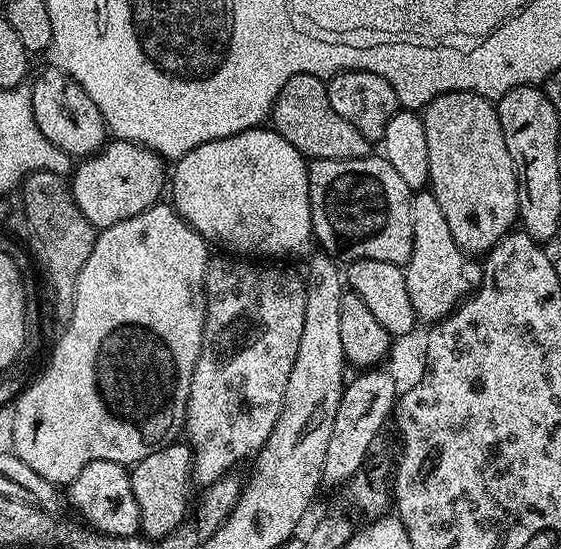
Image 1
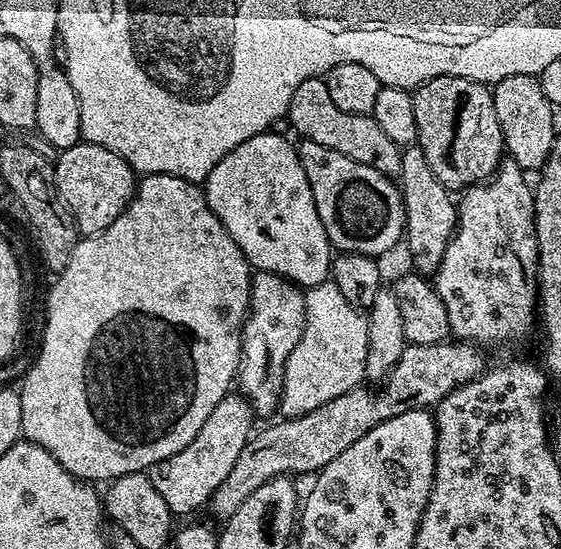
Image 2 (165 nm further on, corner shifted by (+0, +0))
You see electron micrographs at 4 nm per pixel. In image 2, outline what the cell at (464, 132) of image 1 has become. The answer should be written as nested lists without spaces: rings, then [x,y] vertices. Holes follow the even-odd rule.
[[[439,76],[419,84],[412,92],[412,101],[418,147],[438,182],[450,190],[463,190],[495,174],[506,149],[489,85],[461,76]]]

